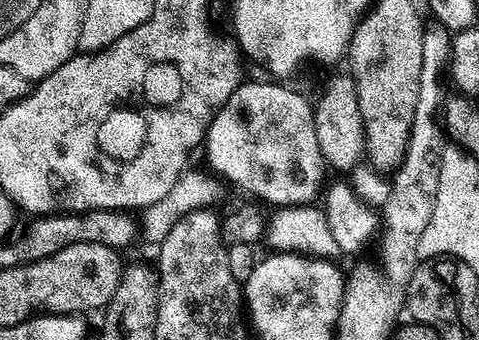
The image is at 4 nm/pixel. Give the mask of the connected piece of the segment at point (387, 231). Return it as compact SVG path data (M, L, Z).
M437 23L424 28L424 63L420 67L420 95L416 99L416 115L412 118L412 131L406 148L406 159L398 166L392 179L390 194L380 213L384 218L382 233L382 265L390 277L409 278L418 268L418 244L428 219L432 219L436 207L436 187L440 187L442 157L448 148L448 134L440 120L444 109L442 97L442 69L450 63L451 30Z

